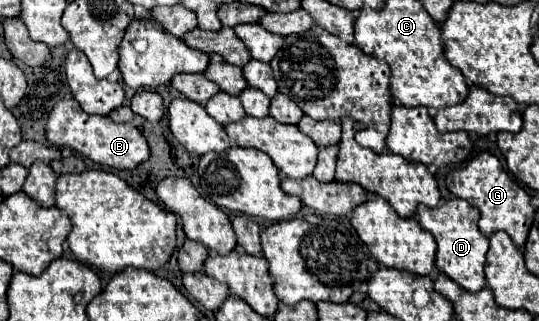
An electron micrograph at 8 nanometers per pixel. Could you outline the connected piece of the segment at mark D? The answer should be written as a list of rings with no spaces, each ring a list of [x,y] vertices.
[[[448,199],[438,207],[418,205],[416,217],[420,227],[432,233],[438,243],[436,267],[452,281],[456,281],[462,289],[472,293],[480,291],[486,285],[484,263],[486,263],[486,251],[488,251],[488,237],[482,235],[478,229],[478,219],[480,219],[478,211],[462,199]]]

